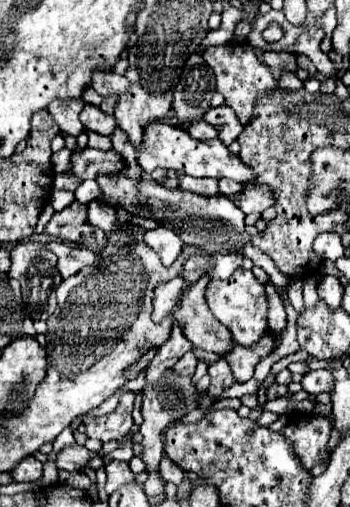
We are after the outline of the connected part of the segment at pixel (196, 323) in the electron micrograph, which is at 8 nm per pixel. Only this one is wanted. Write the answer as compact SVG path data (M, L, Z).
M180 276L168 280L166 284L158 284L158 288L154 288L154 312L158 312L154 316L156 322L164 320L166 316L174 316L174 322L180 324L184 336L192 342L192 346L200 346L204 350L212 350L212 352L228 352L230 348L230 330L214 318L214 314L210 312L204 292L208 286L208 278L202 276L198 282L194 282L192 286L188 286Z

